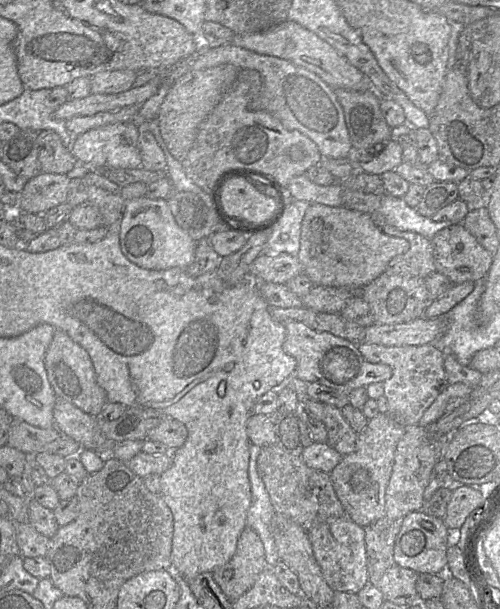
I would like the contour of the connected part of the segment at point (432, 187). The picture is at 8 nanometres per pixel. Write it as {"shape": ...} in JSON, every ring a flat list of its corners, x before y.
{"shape":[[435,181,425,187,423,197,415,209,420,215,431,218,457,199,459,199,458,183]]}

